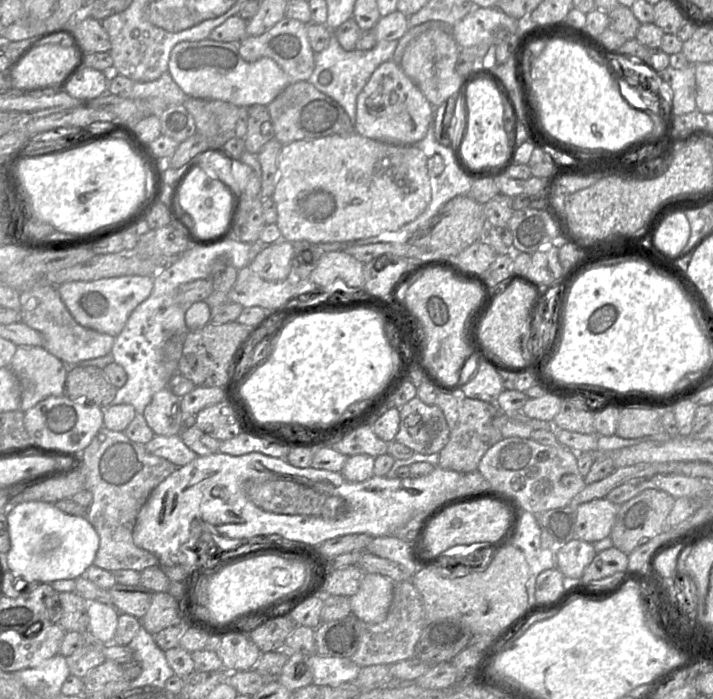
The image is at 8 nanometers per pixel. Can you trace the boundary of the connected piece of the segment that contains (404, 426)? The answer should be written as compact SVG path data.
M415 396L399 408L400 423L395 440L420 454L439 453L447 444L450 430L443 411Z

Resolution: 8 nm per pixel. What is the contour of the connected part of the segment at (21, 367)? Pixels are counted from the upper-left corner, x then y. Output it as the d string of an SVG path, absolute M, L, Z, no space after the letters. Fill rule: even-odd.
M18 346L9 367L21 386L23 412L49 396L65 394L69 367L44 347Z

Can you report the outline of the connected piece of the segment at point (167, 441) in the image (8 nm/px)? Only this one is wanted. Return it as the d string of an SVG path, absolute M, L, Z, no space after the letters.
M155 435L145 444L145 448L150 454L165 458L178 467L188 464L198 456L185 445L180 435Z

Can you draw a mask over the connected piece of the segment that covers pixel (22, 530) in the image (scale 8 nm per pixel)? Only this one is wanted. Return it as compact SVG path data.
M42 501L10 505L6 516L10 537L10 550L6 556L13 575L39 583L76 580L93 565L100 538L85 516L66 514L55 504Z

